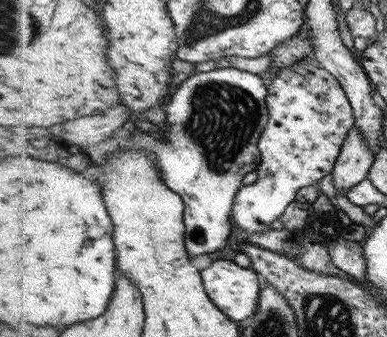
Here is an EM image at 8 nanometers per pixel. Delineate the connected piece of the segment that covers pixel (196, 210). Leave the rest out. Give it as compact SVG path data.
M234 67L199 72L186 79L168 104L168 124L159 127L170 143L140 131L110 138L84 150L93 158L93 171L126 148L142 147L156 153L163 179L185 198L186 239L191 256L218 252L234 235L234 207L244 178L260 170L262 133L269 122L268 81Z

